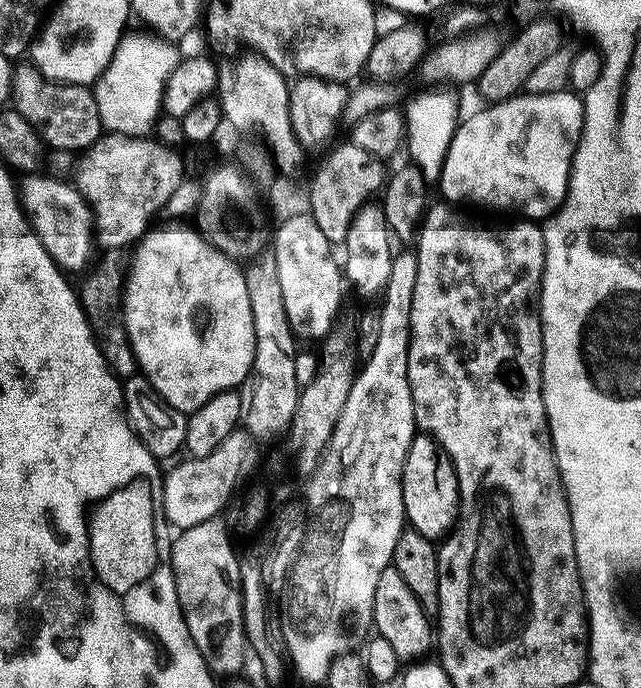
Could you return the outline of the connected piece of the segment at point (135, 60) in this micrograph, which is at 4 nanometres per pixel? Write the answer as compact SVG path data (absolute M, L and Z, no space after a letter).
M136 32L125 34L116 43L112 57L94 85L100 127L105 133L120 136L148 136L162 112L164 83L180 65L182 53L171 40L156 34Z

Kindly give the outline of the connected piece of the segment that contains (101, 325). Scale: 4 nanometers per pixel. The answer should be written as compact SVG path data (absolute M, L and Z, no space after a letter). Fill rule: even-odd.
M108 254L104 261L93 267L83 277L80 288L78 284L78 295L80 306L84 310L84 316L88 319L88 325L92 327L92 338L100 348L104 361L117 377L127 378L137 375L136 359L132 353L132 347L128 344L128 336L124 333L124 322L122 319L122 283L124 272L122 260L120 264L119 255ZM92 272L92 273L91 273ZM89 275L89 276L88 276ZM88 276L88 277L87 277Z

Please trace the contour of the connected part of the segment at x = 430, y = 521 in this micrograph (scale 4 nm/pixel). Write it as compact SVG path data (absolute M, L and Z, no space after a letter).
M427 434L417 435L408 451L402 478L402 498L407 523L422 535L436 542L453 531L460 507L460 483L456 480L456 467L444 449Z

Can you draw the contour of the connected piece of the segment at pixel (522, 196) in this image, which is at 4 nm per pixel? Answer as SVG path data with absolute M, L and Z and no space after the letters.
M572 90L517 94L508 100L489 103L480 113L459 121L438 181L440 192L444 195L441 197L461 205L485 204L488 208L520 212L516 214L533 222L547 221L563 204L568 193L568 175L572 172L572 159L583 129L584 102Z

